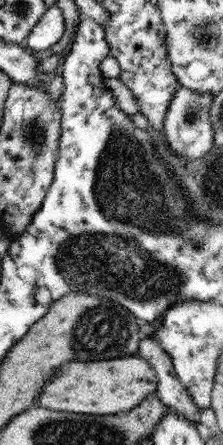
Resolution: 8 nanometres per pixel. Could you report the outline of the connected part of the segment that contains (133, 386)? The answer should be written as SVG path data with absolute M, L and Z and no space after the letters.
M121 357L115 361L71 361L65 363L65 369L45 385L45 393L41 393L37 402L40 408L53 409L53 411L70 413L89 413L89 415L116 415L121 411L129 412L144 397L152 396L159 389L159 377L156 369L145 359L135 359L135 357Z

